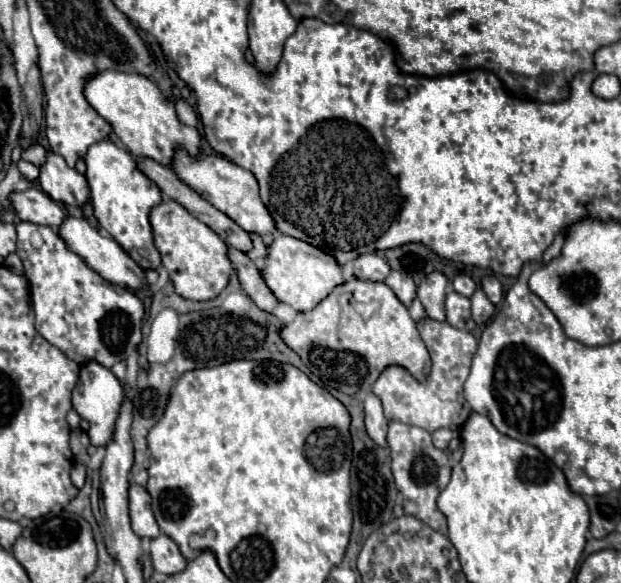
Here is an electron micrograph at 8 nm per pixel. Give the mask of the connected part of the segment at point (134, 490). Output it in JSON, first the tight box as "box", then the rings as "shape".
{"box":[129,483,161,537],"shape":[[[131,483],[129,487],[129,511],[131,511],[131,525],[139,537],[157,537],[161,531],[151,511],[151,497],[145,487]]]}

